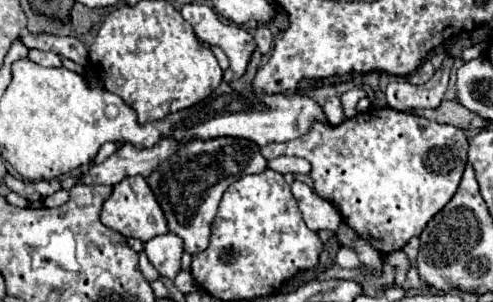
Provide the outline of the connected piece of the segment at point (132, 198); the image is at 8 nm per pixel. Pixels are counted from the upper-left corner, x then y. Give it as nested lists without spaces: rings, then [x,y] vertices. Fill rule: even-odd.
[[[133,175],[133,177],[125,177],[121,183],[117,183],[111,191],[111,195],[105,199],[103,207],[101,207],[101,223],[125,237],[135,237],[143,243],[147,243],[149,239],[167,233],[167,221],[165,215],[147,183],[145,177],[141,175]]]

